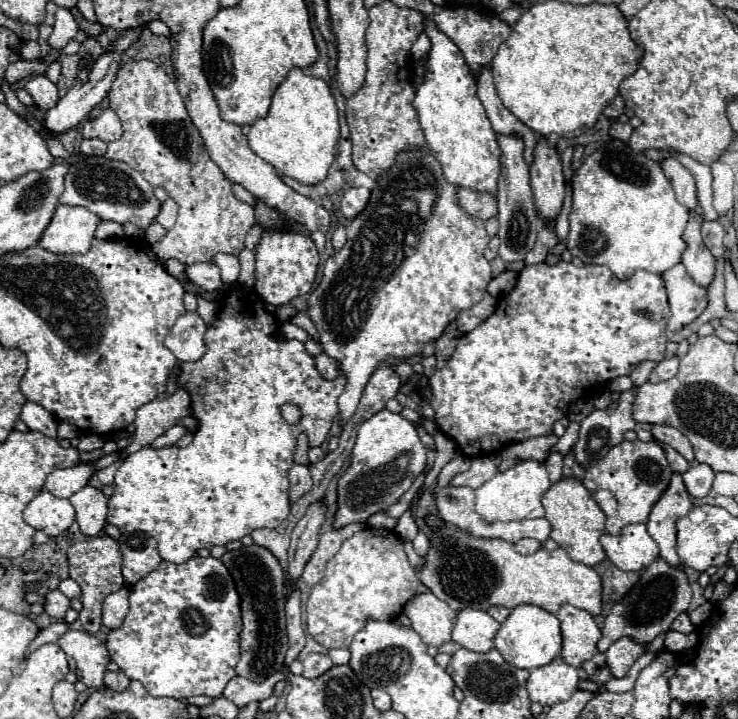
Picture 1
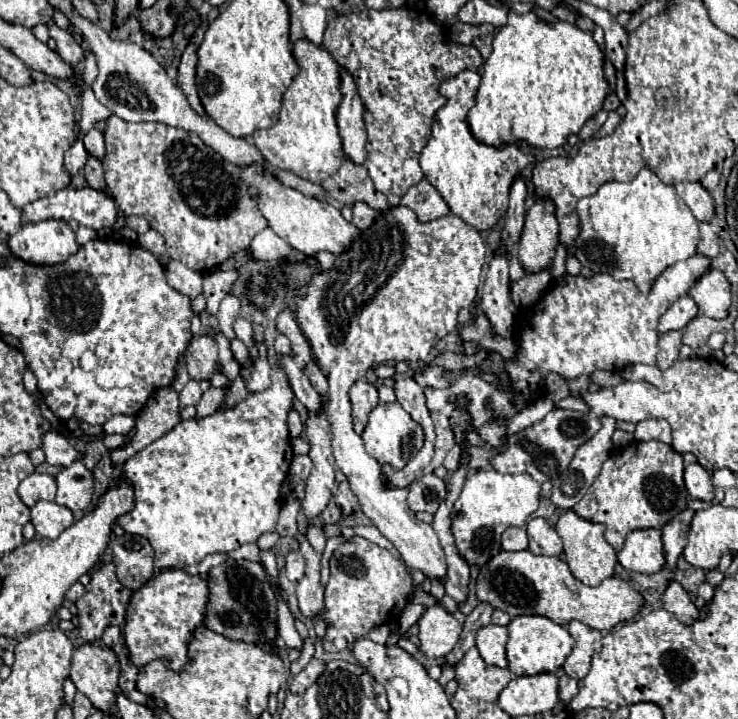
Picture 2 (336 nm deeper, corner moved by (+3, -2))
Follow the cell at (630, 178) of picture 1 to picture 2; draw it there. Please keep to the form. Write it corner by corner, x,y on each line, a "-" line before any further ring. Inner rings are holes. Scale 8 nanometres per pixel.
643,168
631,182
605,182
593,196
579,200
577,214
579,238
575,240
575,256
581,266
591,268
593,272
607,272
615,280
633,280
641,292
649,292
659,272
697,254
699,222
691,214
689,206
675,194
675,188
663,184
649,168

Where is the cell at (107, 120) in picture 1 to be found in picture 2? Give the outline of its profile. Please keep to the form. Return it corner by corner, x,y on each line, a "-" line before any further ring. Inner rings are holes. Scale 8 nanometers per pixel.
89,130
87,132
87,136
83,138
83,142
85,142
85,148
87,148
87,152
91,154
91,156
95,156
95,158
103,158
103,154
105,154
105,144
103,144
103,134
99,132
99,130

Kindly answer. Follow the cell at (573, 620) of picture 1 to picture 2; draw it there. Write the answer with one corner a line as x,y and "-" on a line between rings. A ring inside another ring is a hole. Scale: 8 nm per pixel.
579,620
569,622
567,626
569,634
575,640
575,648
573,652
567,656
565,664
563,664
563,672
575,680
581,680
587,676
587,672
591,670
591,660
595,654
601,652
603,644
601,644
601,632
593,630
589,626
585,626

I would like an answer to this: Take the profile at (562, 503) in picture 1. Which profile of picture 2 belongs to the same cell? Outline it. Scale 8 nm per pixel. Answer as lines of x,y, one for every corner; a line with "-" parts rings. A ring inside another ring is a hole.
565,510
565,512
559,516
559,520
557,520
557,524
555,524
555,530
557,530
557,534
559,534
561,540
563,540
565,562
567,562
569,570
573,572
573,576
575,576
577,580
581,580
581,582
587,584
587,586
595,586
595,584
601,584
601,580
613,576
617,558
615,558
615,550
613,550
613,548
605,542
605,538
603,538
605,524
589,522
589,520
585,520
583,516
579,516
577,512

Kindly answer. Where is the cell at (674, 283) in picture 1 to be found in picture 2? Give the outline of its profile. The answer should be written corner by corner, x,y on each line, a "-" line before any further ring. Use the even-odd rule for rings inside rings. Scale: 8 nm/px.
681,296
659,320
659,332
671,332
681,330
687,326
691,318
697,316
697,304
691,300
691,296

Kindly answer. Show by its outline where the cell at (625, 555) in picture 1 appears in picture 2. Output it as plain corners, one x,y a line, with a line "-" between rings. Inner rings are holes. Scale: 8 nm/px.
633,530
627,534
625,544
617,550
617,560
625,570
641,572
641,574
655,574
663,568
663,542
661,530

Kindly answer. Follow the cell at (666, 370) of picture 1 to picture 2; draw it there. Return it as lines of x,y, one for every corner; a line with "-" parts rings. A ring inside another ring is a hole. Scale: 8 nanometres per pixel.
681,330
659,336
659,352
657,352
659,370
671,368
671,364
679,358
679,348
681,348

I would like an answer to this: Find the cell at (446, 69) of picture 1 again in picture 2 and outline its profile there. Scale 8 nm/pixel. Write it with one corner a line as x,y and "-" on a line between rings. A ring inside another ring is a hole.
463,70
457,76
441,82
439,92
443,98
447,98
447,102
435,114
431,136
419,156
419,162
425,178
439,190
443,200
449,204
451,212
459,216
463,222
477,228
479,232
483,230
489,232
499,224
499,220
507,212
511,180
515,180
515,176
529,162
525,158
525,152
521,152
517,146
515,148
511,148
511,144
503,144
501,148
489,146
479,142
471,134
467,112
475,106
479,84
481,76
473,70

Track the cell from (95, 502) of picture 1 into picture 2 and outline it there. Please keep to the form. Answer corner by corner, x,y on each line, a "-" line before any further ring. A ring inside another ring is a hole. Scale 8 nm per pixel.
75,460
69,468
57,474
57,498
55,502
69,508
71,512
87,512
93,502
93,474

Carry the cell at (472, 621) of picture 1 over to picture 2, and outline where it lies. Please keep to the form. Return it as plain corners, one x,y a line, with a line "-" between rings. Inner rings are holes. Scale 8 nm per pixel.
487,624
477,630
477,650
483,658
483,662
505,668
505,644
507,644
507,628
505,626
493,626

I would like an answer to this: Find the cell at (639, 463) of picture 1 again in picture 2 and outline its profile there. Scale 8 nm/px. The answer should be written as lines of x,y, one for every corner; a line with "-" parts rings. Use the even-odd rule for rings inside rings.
649,440
613,450
601,468
601,474
573,510
585,520
605,524
607,542
613,548
619,548
627,532
637,528
661,528
667,520
685,510
685,496
681,454
659,440

